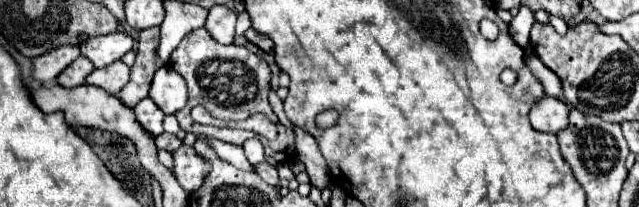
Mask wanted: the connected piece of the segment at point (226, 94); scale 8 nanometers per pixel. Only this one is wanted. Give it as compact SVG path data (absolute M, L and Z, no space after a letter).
M197 28L193 32L189 32L181 44L173 50L171 54L171 66L173 70L177 70L189 88L189 104L179 110L177 120L181 124L181 128L185 128L187 132L195 132L199 134L199 124L191 122L191 108L201 104L207 108L207 112L219 120L225 122L237 122L243 120L255 112L265 114L277 128L277 140L275 142L267 142L265 140L265 148L269 152L271 158L275 158L279 164L289 164L295 160L295 140L293 140L293 130L285 128L279 124L275 112L271 110L269 102L267 102L267 94L269 94L269 82L271 82L271 70L269 66L263 62L259 62L263 58L255 56L249 48L245 46L221 46L217 44L205 28Z

